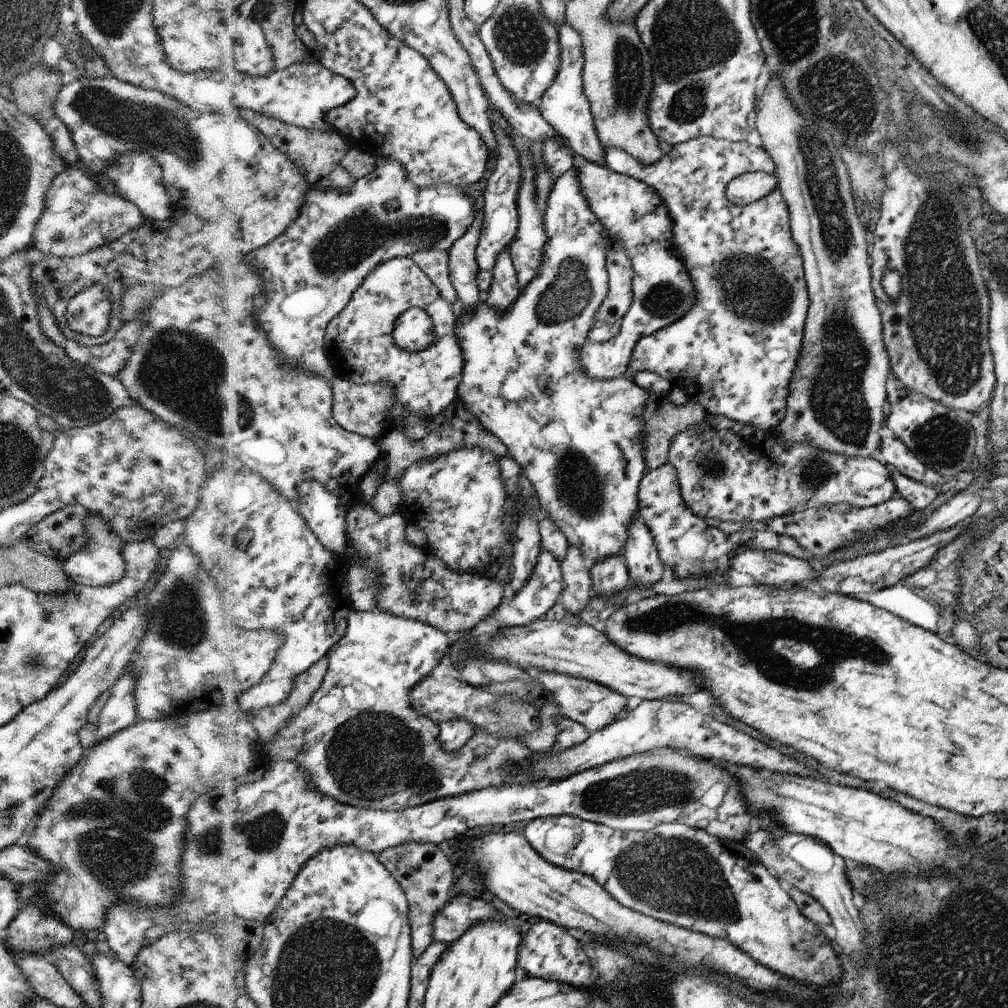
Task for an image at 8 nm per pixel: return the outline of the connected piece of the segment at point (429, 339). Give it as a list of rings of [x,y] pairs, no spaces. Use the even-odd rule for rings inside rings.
[[[413,307],[399,319],[394,336],[408,352],[424,352],[440,340],[431,314],[421,307]]]

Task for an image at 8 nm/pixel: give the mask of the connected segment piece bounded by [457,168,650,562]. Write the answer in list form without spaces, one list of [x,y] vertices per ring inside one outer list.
[[[576,168],[567,171],[563,176],[555,180],[555,184],[547,198],[548,208],[543,220],[546,222],[547,245],[543,249],[543,264],[539,269],[536,279],[532,280],[526,288],[521,290],[519,299],[512,307],[500,313],[499,310],[492,309],[485,304],[483,298],[479,308],[473,313],[464,312],[458,327],[458,337],[463,345],[464,358],[466,358],[466,371],[463,384],[461,385],[460,398],[463,399],[470,408],[470,411],[478,418],[486,431],[496,436],[506,447],[507,453],[512,459],[518,462],[522,471],[527,476],[532,487],[534,487],[543,511],[556,524],[556,527],[566,536],[567,542],[581,548],[581,552],[586,559],[593,561],[603,561],[613,555],[622,555],[626,549],[626,543],[630,535],[630,526],[639,518],[639,488],[644,476],[647,473],[646,466],[646,437],[643,429],[646,427],[646,419],[643,413],[646,411],[650,401],[650,393],[636,385],[631,379],[618,376],[611,380],[596,380],[595,377],[588,376],[584,369],[583,362],[580,361],[581,351],[587,344],[587,337],[590,336],[591,329],[597,321],[596,316],[599,309],[603,307],[604,300],[610,294],[610,270],[607,268],[607,250],[610,248],[610,240],[603,224],[596,218],[594,212],[584,196],[582,182],[580,182],[580,172]]]

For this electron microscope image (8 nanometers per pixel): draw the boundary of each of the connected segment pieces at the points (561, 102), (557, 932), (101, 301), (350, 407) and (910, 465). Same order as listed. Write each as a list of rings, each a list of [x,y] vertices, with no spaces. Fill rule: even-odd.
[[[566,22],[558,30],[561,51],[561,68],[552,85],[540,98],[540,115],[554,128],[554,131],[570,145],[574,155],[592,163],[604,164],[606,152],[600,144],[595,128],[594,114],[583,88],[583,68],[585,62],[582,33],[575,32]]]
[[[551,921],[536,922],[524,936],[524,943],[520,946],[519,966],[529,977],[539,977],[548,981],[559,981],[563,984],[575,986],[576,989],[592,989],[595,986],[594,971],[588,954],[578,946],[578,941],[562,926]]]
[[[95,284],[93,289],[85,290],[78,294],[67,307],[67,324],[79,335],[88,337],[100,337],[107,332],[111,316],[111,301],[108,288],[101,284]]]
[[[333,377],[335,390],[335,418],[349,432],[366,437],[380,438],[392,431],[397,424],[389,418],[389,413],[397,404],[397,393],[391,383],[355,384],[353,381]]]
[[[891,434],[885,436],[883,446],[879,450],[886,461],[886,466],[894,468],[908,478],[930,487],[942,487],[947,482],[934,470],[926,467],[899,439]]]

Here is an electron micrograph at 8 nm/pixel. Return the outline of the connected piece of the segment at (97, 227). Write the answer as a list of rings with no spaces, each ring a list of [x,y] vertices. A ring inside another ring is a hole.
[[[66,166],[46,192],[44,213],[33,233],[33,246],[54,257],[74,257],[111,244],[145,221],[136,204],[116,193],[104,193],[89,171]]]

